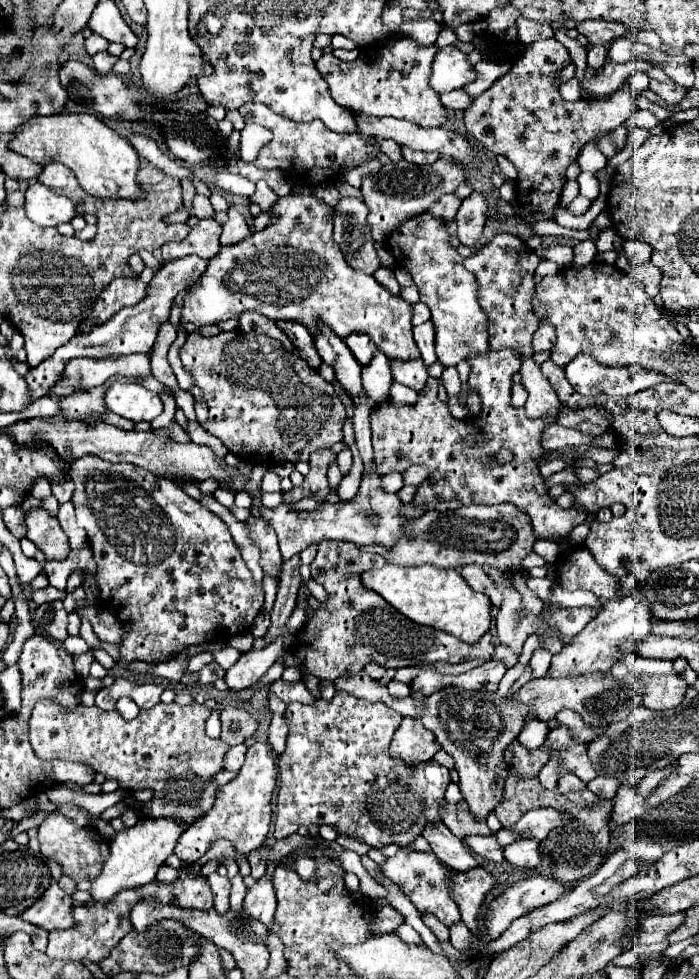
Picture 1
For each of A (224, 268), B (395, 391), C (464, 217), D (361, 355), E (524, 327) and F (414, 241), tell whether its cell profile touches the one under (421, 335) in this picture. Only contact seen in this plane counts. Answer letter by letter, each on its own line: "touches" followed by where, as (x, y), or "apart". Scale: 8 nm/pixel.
A: touches (415, 342)
B: apart
C: apart
D: apart
E: apart
F: touches (434, 339)

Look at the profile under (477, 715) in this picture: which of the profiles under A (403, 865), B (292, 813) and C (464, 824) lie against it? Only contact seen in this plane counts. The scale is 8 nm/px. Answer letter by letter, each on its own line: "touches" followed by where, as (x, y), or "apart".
A: apart
B: touches (371, 701)
C: touches (471, 812)

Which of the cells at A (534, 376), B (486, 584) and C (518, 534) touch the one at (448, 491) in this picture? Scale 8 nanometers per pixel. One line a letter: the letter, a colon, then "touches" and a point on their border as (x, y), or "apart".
A: touches (528, 416)
B: apart
C: touches (492, 504)

